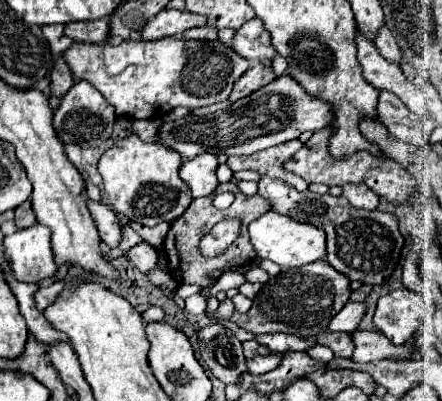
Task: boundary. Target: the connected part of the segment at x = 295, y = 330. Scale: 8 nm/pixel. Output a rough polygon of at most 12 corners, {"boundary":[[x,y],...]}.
{"boundary":[[330,263],[270,277],[248,313],[218,315],[242,329],[316,337],[352,357],[352,333],[328,323],[350,299]]}

